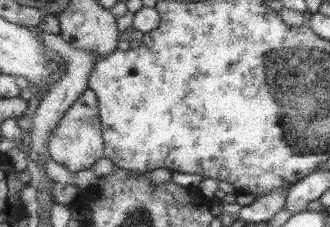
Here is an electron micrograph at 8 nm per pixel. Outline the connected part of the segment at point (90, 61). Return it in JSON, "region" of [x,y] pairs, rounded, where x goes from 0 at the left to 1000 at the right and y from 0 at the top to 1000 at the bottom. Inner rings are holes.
{"region":[[[100,119],[97,137],[109,154],[121,154],[136,189],[136,203],[145,216],[167,220],[182,238],[188,256],[200,269],[203,282],[203,317],[188,322],[188,339],[182,339],[179,357],[170,357],[152,388],[139,419],[133,419],[130,436],[121,445],[121,463],[112,471],[112,485],[97,507],[97,577],[85,586],[82,612],[94,634],[97,661],[112,674],[115,740],[133,749],[133,780],[145,784],[139,767],[139,744],[133,740],[130,714],[124,696],[136,687],[136,696],[152,692],[152,674],[145,674],[145,608],[152,608],[152,590],[158,590],[158,568],[185,533],[188,507],[218,467],[218,454],[264,392],[264,361],[273,313],[282,304],[285,278],[297,264],[297,247],[279,238],[270,220],[236,220],[224,211],[209,185],[200,185],[179,150],[139,145],[139,137],[127,137],[127,128],[112,128],[112,119]]]}

